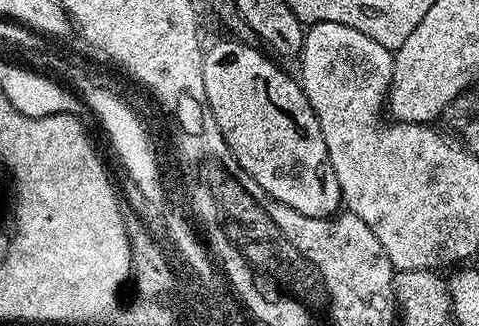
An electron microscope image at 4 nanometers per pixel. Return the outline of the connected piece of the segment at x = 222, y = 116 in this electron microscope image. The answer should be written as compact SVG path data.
M242 40L218 42L205 51L202 59L204 72L204 92L206 104L216 120L218 130L224 136L226 147L234 154L234 159L264 188L268 197L275 198L288 208L296 208L304 216L328 218L339 213L343 205L342 190L338 187L338 177L330 163L328 148L320 132L320 120L304 96L301 81L285 74L270 58L265 58L254 46L245 46Z

